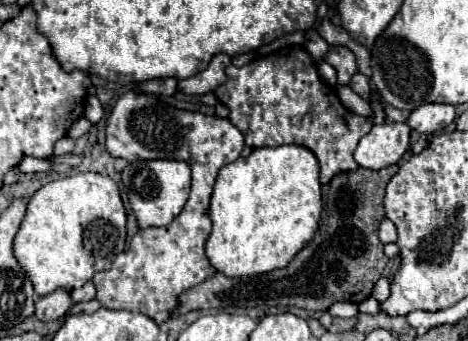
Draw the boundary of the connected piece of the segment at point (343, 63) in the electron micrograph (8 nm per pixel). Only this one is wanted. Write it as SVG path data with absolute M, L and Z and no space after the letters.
M331 45L327 55L325 55L325 61L335 67L341 85L347 85L351 75L357 71L355 55L347 47L343 47L343 45Z

